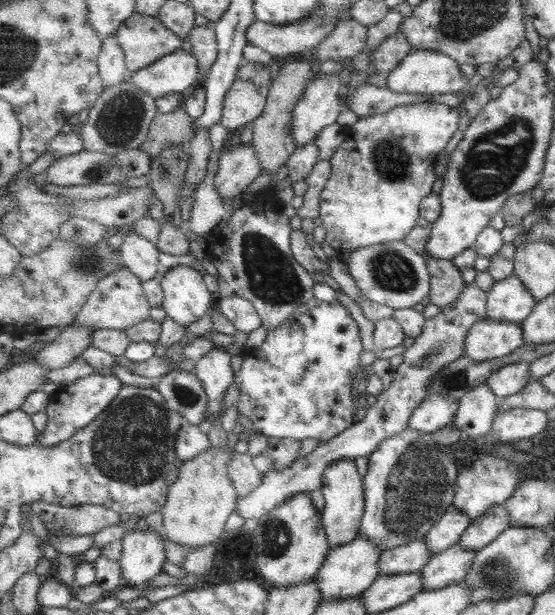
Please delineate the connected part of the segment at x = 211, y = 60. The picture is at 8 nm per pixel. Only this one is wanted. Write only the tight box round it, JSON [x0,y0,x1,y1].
[190,24,220,74]

